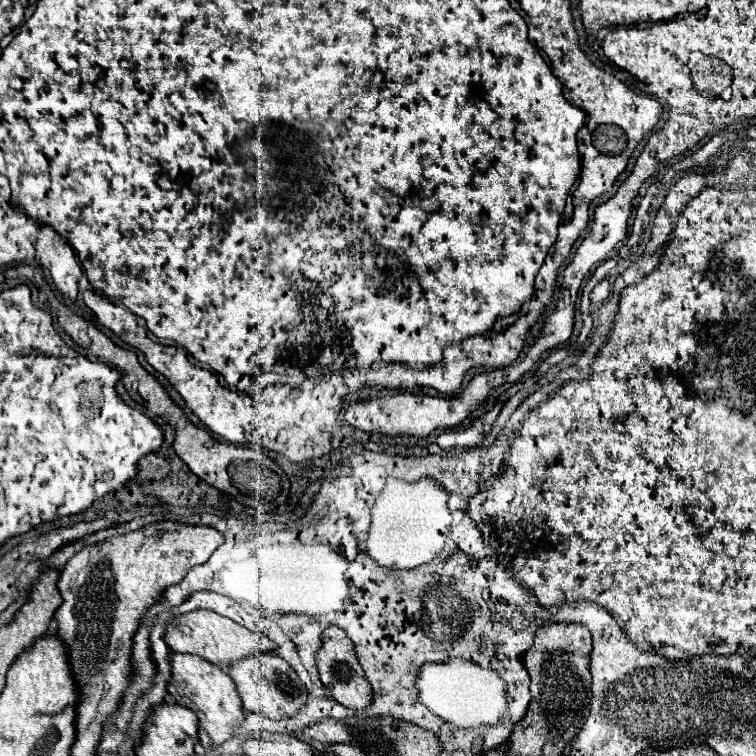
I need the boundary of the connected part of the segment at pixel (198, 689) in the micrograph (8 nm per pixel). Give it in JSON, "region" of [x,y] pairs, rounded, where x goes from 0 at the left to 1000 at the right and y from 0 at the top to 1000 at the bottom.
{"region":[[[225,864],[225,874],[228,874],[228,901],[222,903],[222,914],[235,933],[243,933],[262,946],[265,951],[262,972],[265,972],[267,988],[286,991],[296,980],[307,978],[312,964],[325,951],[325,940],[323,940],[323,933],[317,930],[317,919],[312,914],[312,906],[307,903],[307,896],[296,890],[291,882],[259,866]]]}

